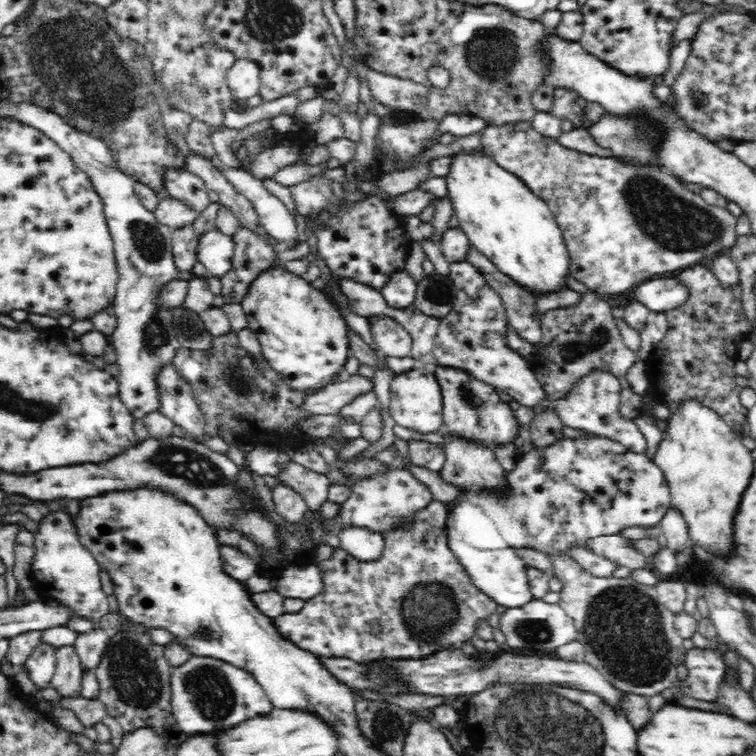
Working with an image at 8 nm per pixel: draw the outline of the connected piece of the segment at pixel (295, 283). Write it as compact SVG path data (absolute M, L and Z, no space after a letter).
M284 264L272 266L250 282L246 296L238 304L246 316L247 328L261 345L262 354L292 387L301 390L323 387L330 383L331 374L346 363L350 355L347 323L312 278L303 280L286 270Z

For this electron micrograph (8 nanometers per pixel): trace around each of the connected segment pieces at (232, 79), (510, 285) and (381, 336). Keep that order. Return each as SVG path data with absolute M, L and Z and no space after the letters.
M235 57L227 68L227 81L233 90L234 100L243 103L251 96L259 94L260 64L248 57Z
M473 248L465 260L472 263L477 270L485 276L486 281L498 292L498 295L502 297L510 328L512 328L522 340L526 340L526 342L533 344L540 342L543 336L543 314L541 314L538 307L538 298L540 298L541 294L537 290L533 290L533 288L526 286L524 283L517 282L508 274L501 272L498 266L496 266L488 256L481 254L477 248Z
M370 314L366 317L370 334L378 348L384 351L385 356L404 357L411 356L411 344L413 343L410 333L394 318L386 314Z

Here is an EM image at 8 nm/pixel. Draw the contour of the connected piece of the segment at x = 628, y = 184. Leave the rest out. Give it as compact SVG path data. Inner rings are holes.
M512 121L503 122L502 124L487 124L484 128L484 136L482 136L482 149L489 151L493 155L494 159L505 166L506 169L513 171L517 174L526 185L530 187L530 190L534 191L548 206L554 214L555 221L558 228L561 230L564 245L568 254L568 272L577 281L584 284L586 288L591 289L598 294L618 294L628 291L633 286L638 286L642 282L652 279L654 275L662 275L666 272L679 273L682 270L689 269L690 267L699 264L706 258L712 258L712 256L720 256L727 249L735 246L738 236L738 230L736 230L736 216L728 210L726 205L716 205L706 202L699 194L690 191L677 181L677 177L674 177L665 168L656 166L632 166L630 164L622 164L610 155L597 155L583 153L572 148L568 148L556 138L552 138L535 130L532 121Z

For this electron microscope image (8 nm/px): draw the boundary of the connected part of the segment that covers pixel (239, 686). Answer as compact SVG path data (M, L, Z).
M194 654L181 665L172 665L169 687L171 711L182 736L226 731L273 707L264 687L250 671L210 655Z

